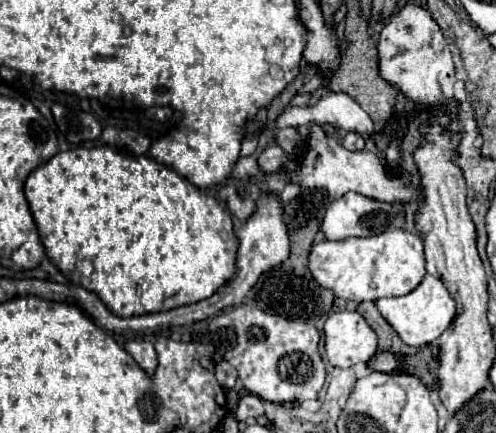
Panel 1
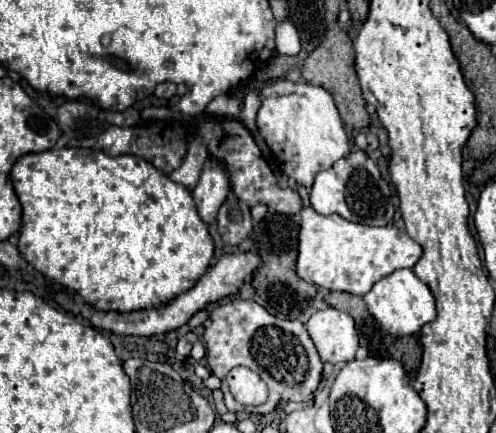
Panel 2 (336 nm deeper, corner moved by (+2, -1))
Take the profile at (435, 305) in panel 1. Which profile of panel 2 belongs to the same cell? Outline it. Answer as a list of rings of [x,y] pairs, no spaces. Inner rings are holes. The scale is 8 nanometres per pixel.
[[[409,268],[395,270],[391,276],[385,276],[363,298],[365,298],[373,318],[395,338],[419,334],[421,326],[425,326],[437,318],[437,306],[435,306],[433,292]]]

